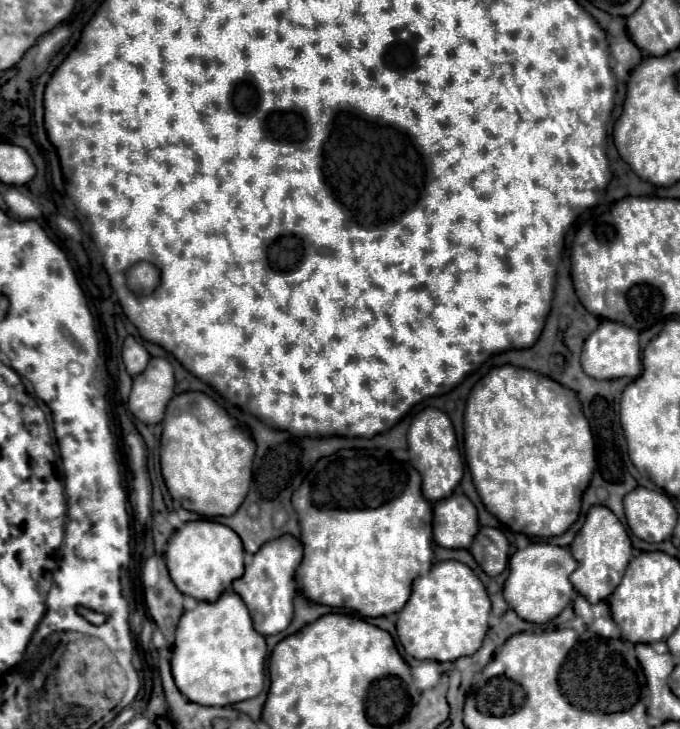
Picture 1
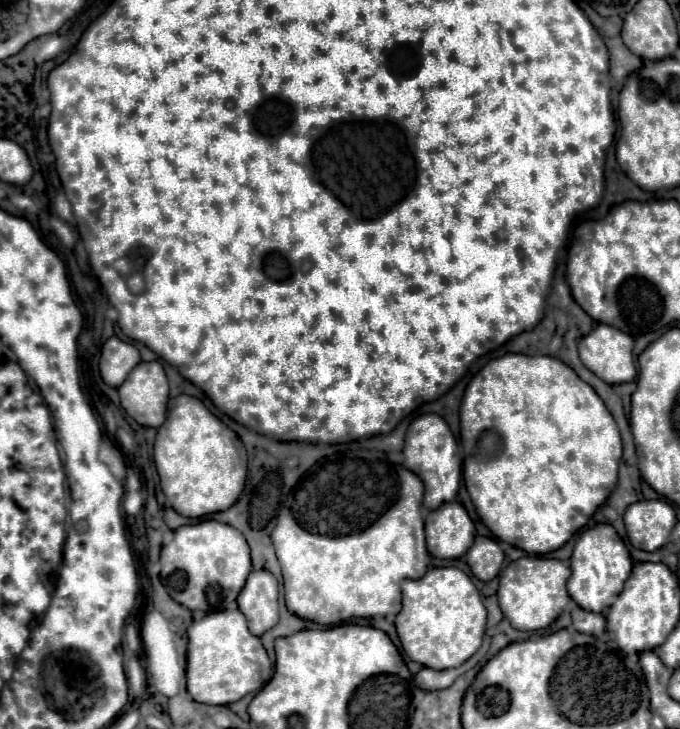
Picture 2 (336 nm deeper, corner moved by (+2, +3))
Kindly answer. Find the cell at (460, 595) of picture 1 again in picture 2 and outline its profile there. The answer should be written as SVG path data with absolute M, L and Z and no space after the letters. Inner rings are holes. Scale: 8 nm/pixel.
M455 566L431 568L419 580L403 580L403 610L395 618L395 628L403 652L421 666L433 670L447 670L461 666L471 658L483 640L487 610L481 594L471 578Z

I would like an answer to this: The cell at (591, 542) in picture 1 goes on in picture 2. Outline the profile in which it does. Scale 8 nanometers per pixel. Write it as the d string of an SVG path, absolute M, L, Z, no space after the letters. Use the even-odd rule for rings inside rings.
M597 524L595 528L585 530L577 538L577 544L573 548L573 556L571 556L571 578L567 582L569 596L583 610L603 612L621 594L625 580L631 574L631 568L633 568L631 556L629 556L627 548L625 548L625 542L615 532L615 528L611 524ZM573 566L575 566L575 572L573 572Z

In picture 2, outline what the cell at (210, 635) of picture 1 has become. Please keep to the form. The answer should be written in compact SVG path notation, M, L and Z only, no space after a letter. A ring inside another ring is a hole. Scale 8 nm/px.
M221 610L195 620L189 630L187 690L201 704L233 704L245 694L259 692L271 678L271 662L261 640L249 634L239 610Z

